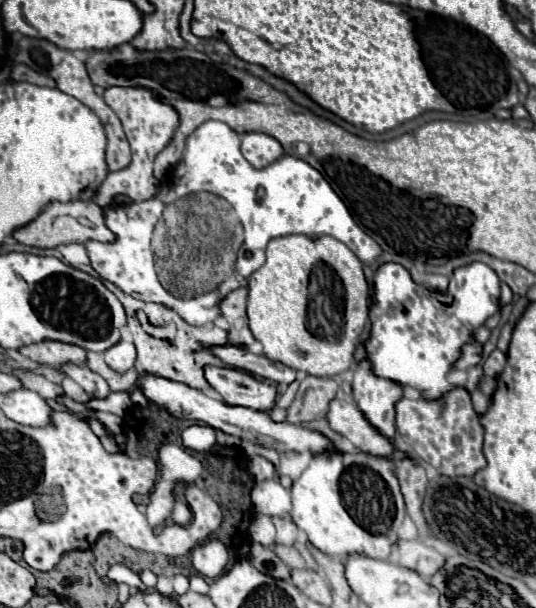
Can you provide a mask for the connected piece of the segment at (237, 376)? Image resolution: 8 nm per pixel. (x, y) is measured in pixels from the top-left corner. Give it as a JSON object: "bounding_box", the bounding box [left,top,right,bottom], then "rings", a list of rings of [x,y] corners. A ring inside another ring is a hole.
{"bounding_box":[204,365,278,413],"rings":[[[206,365],[204,379],[220,393],[222,403],[230,407],[248,407],[270,413],[278,399],[276,385],[258,381],[252,373],[242,369]]]}

